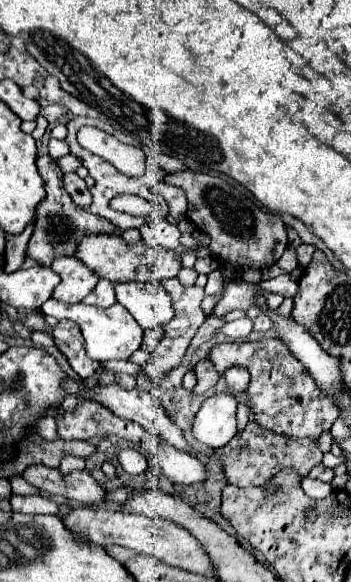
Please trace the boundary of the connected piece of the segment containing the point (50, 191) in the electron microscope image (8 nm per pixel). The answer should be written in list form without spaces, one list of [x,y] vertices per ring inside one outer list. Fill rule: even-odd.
[[[49,155],[45,157],[39,157],[37,159],[37,169],[45,181],[45,199],[37,205],[37,211],[35,211],[35,225],[33,225],[33,235],[29,239],[29,245],[27,245],[27,255],[33,257],[35,261],[41,261],[41,265],[45,267],[51,267],[53,259],[55,257],[73,257],[77,253],[77,247],[81,243],[83,237],[87,235],[123,235],[119,231],[119,227],[115,227],[113,223],[109,223],[107,219],[103,217],[97,217],[81,207],[77,207],[69,195],[63,191],[61,187],[61,179],[63,179],[63,173],[61,169],[53,163],[53,159]]]

